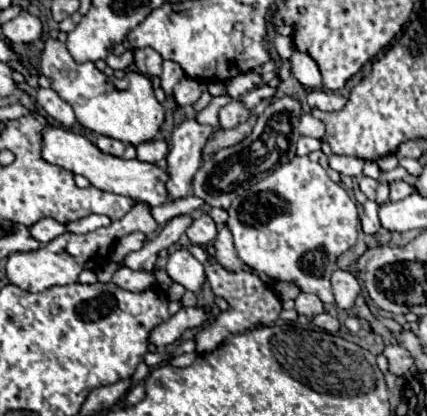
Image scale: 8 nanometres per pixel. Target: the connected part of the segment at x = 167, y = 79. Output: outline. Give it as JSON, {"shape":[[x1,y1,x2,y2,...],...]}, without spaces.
{"shape":[[164,61,164,73,162,73,160,79,162,79,162,89,164,89,166,95,172,95,176,83,178,83,182,77,184,77,184,71,182,71,182,67,180,67,178,63,174,63,174,61]]}

